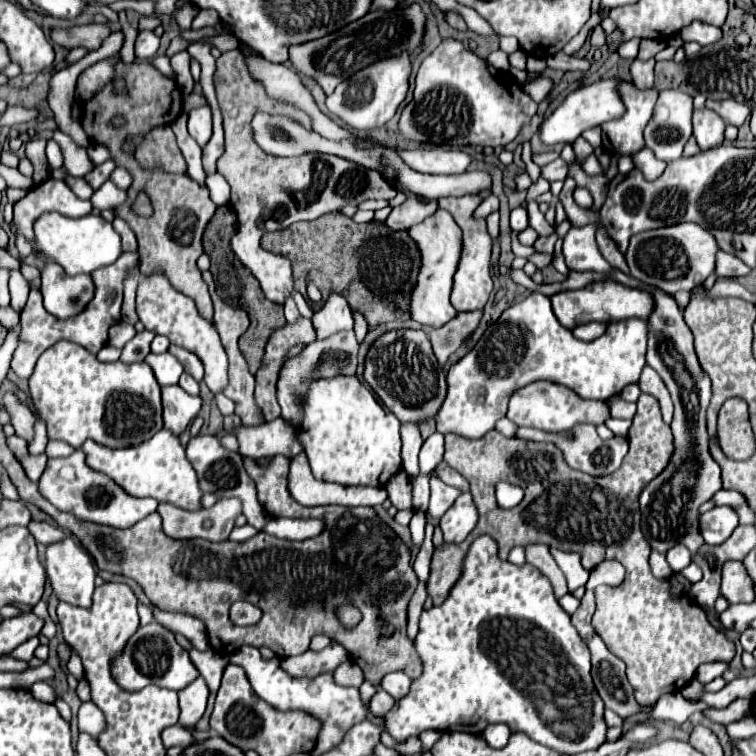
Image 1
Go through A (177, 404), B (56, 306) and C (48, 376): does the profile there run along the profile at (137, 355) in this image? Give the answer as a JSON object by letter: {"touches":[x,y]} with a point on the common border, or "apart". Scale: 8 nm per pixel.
{"A":"apart","B":"apart","C":{"touches":[131,362]}}

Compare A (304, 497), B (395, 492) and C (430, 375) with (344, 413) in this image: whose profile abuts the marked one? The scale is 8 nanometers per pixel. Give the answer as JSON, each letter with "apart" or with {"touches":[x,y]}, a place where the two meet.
{"A":{"touches":[336,482]},"B":{"touches":[391,477]},"C":{"touches":[382,403]}}

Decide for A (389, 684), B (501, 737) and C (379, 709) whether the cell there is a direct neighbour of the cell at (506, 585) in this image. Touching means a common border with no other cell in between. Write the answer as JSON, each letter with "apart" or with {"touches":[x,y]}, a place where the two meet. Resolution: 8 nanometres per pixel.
{"A":{"touches":[407,693]},"B":{"touches":[498,722]},"C":{"touches":[390,708]}}

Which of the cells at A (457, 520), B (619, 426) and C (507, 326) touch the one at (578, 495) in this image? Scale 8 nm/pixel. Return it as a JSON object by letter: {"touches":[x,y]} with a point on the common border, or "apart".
{"A":{"touches":[474,526]},"B":{"touches":[629,428]},"C":{"touches":[467,437]}}

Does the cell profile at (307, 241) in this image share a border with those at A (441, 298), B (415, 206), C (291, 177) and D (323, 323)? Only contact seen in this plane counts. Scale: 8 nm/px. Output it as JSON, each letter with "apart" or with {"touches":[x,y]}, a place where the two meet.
{"A":{"touches":[418,271]},"B":{"touches":[394,229]},"C":{"touches":[271,251]},"D":{"touches":[343,298]}}

